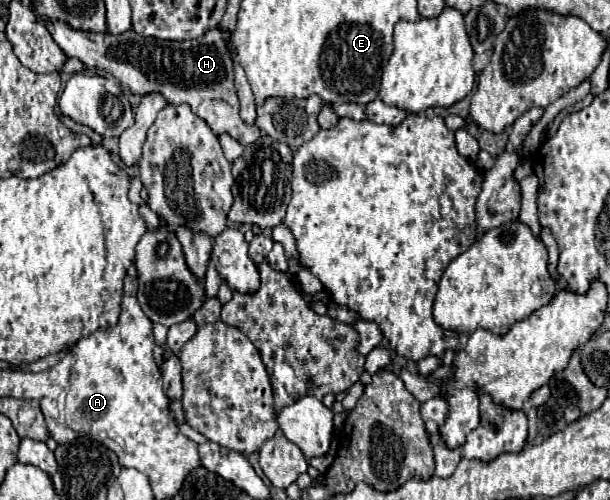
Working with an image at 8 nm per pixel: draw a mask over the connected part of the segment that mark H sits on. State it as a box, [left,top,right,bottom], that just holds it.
[40,17,262,145]

